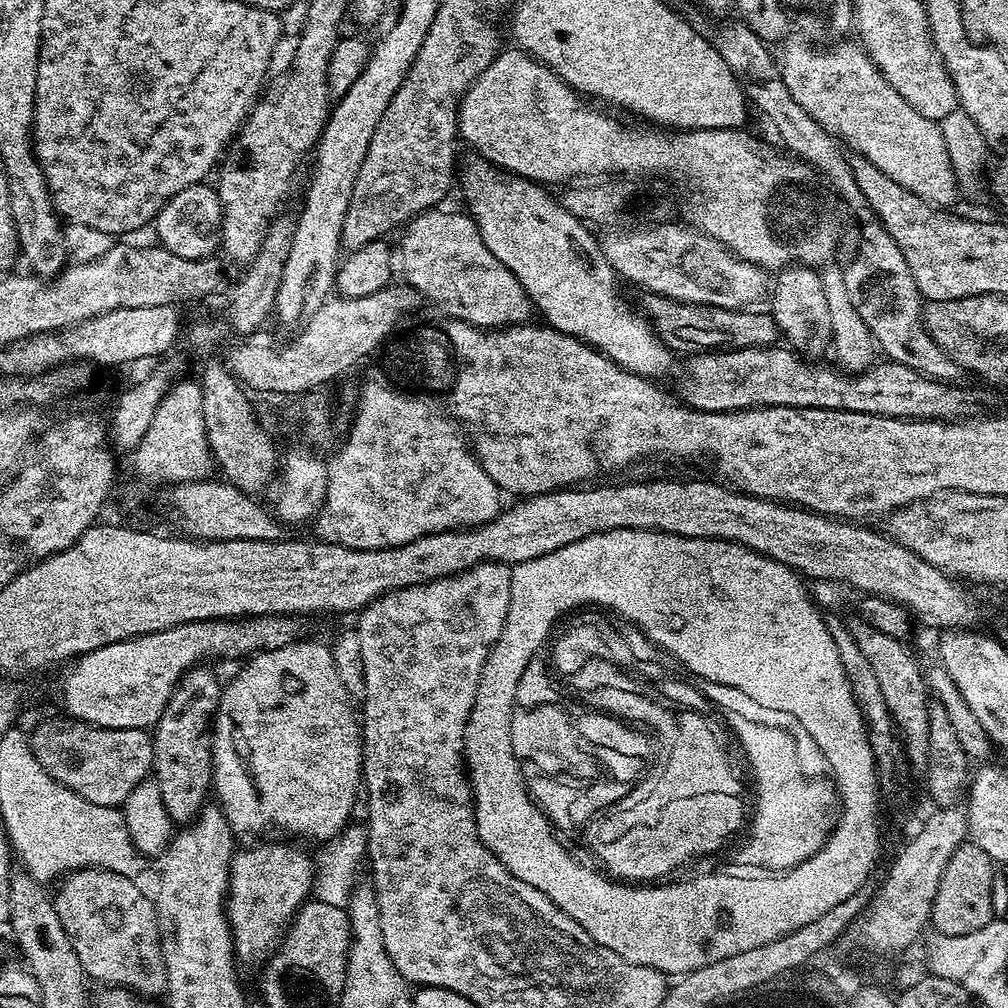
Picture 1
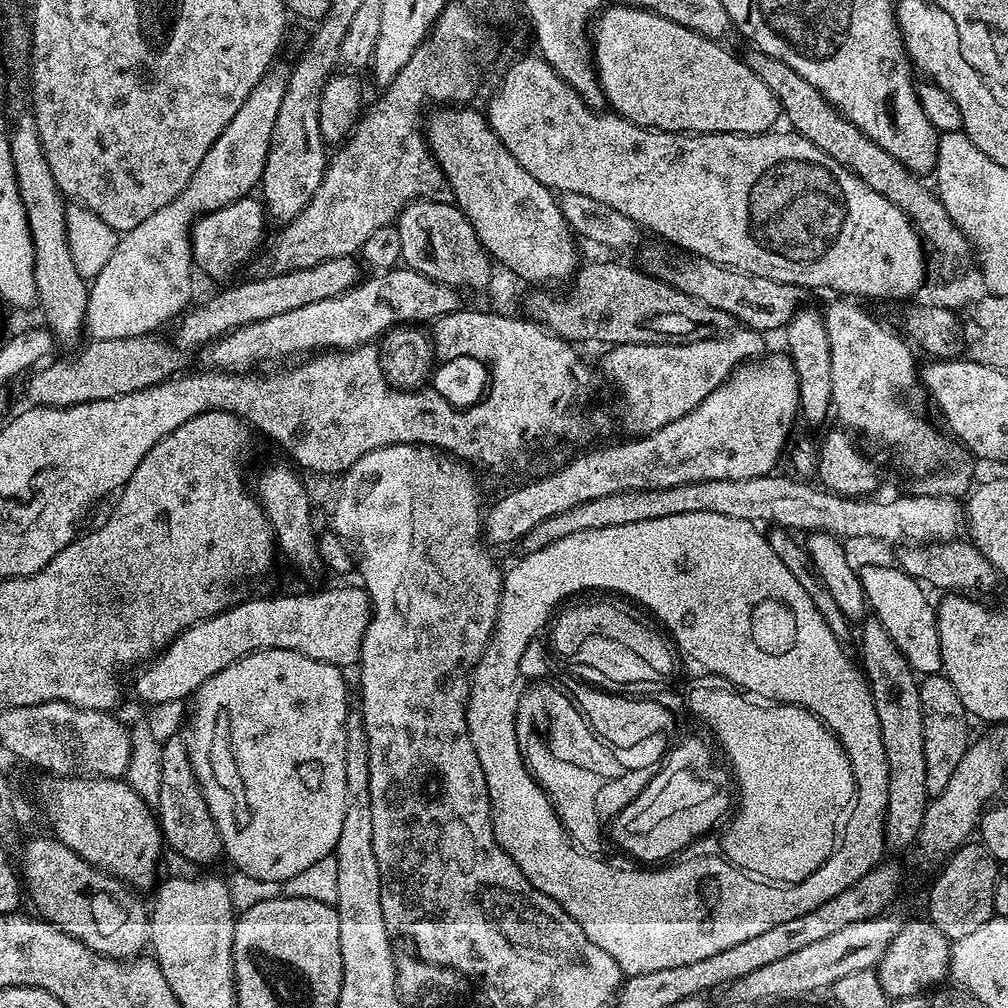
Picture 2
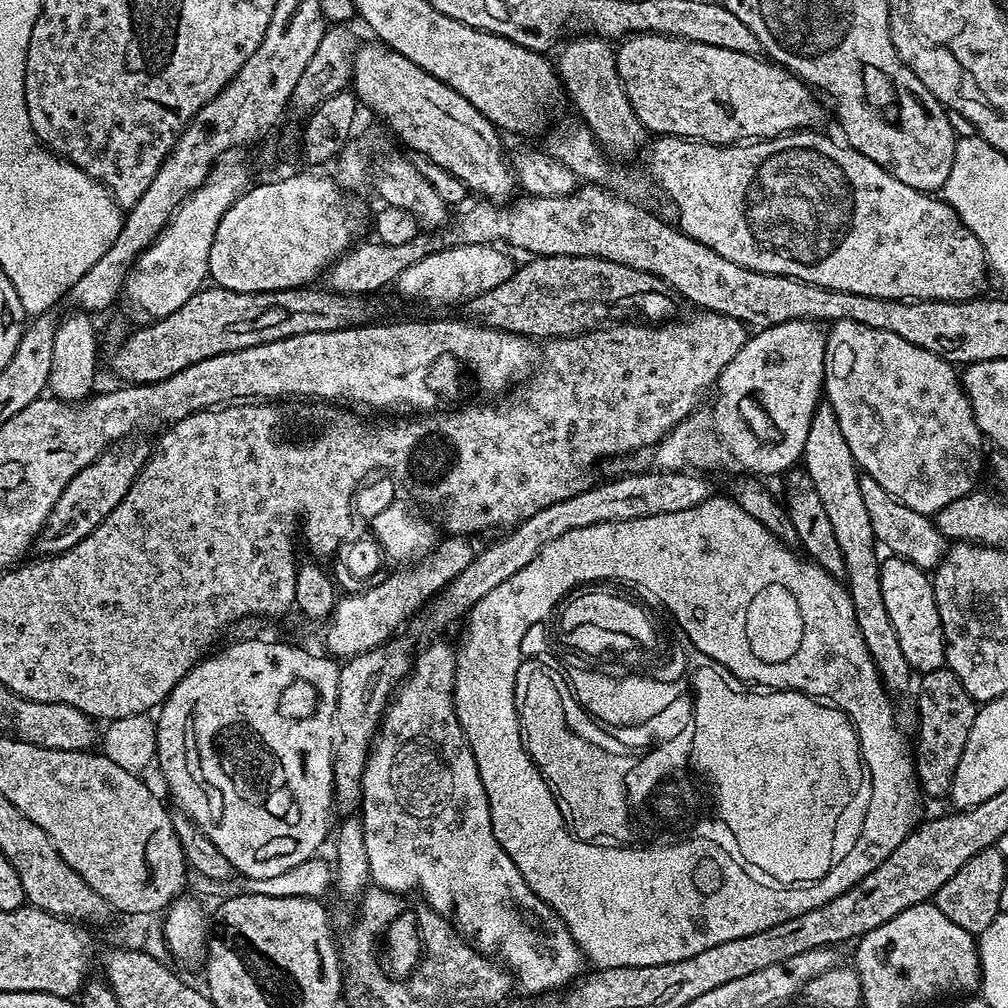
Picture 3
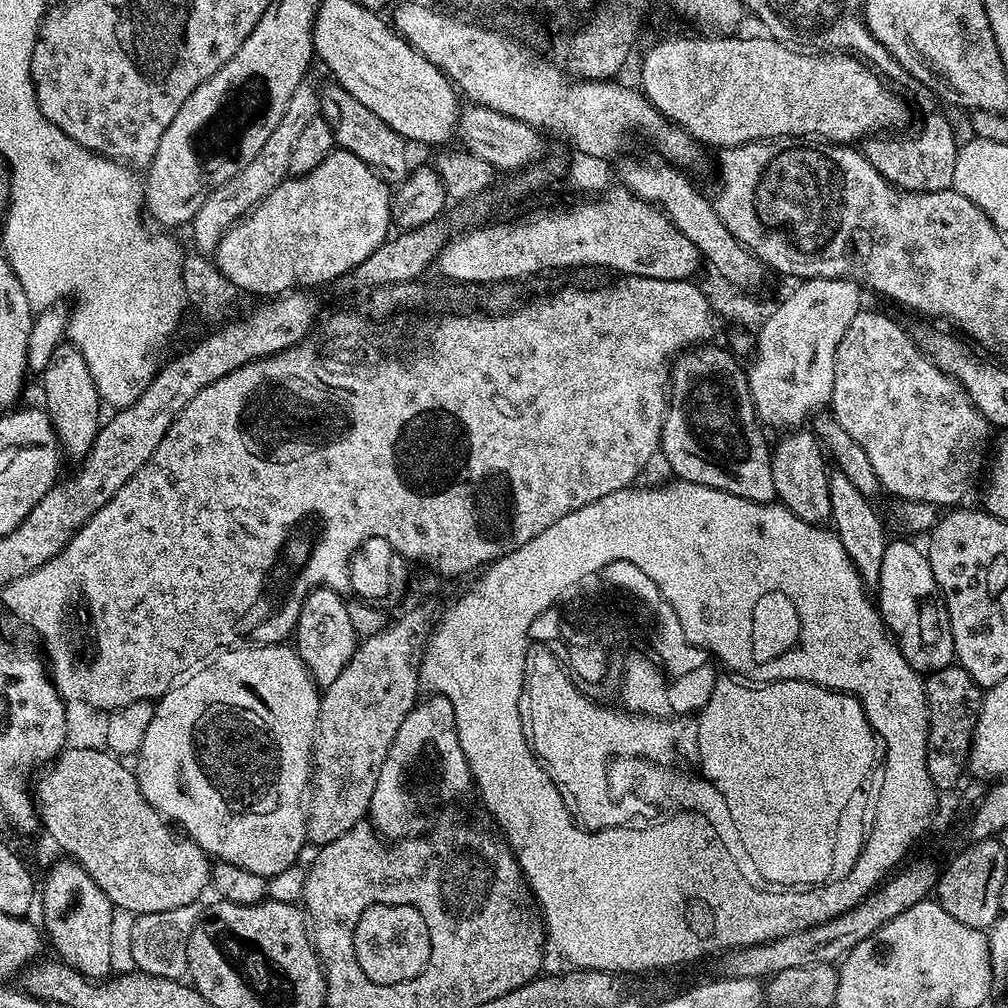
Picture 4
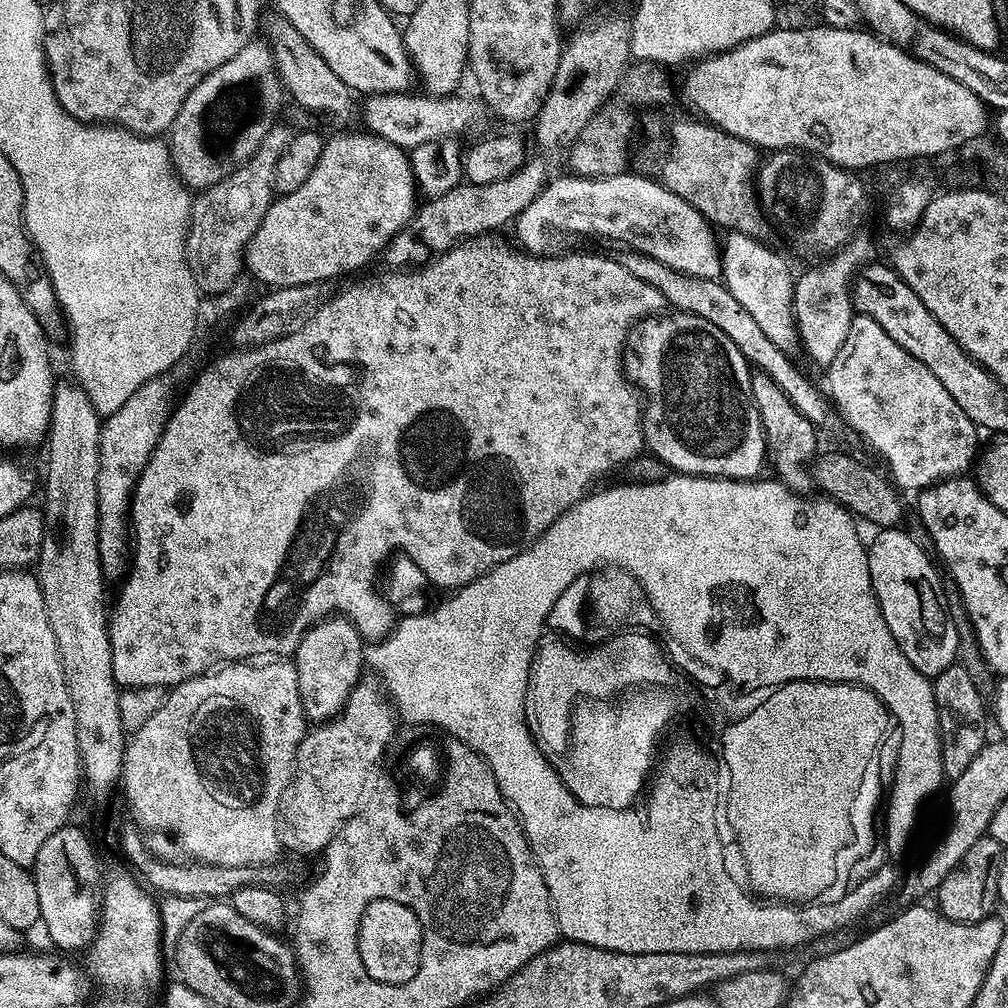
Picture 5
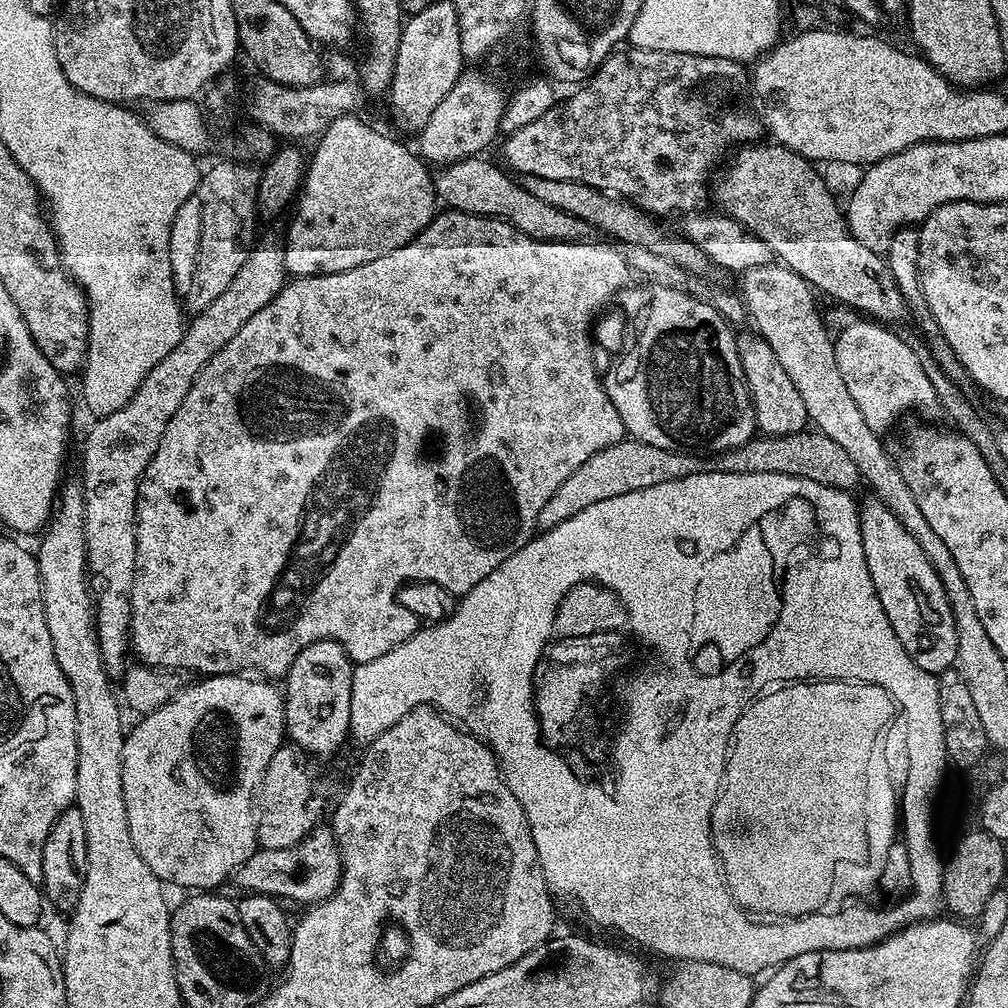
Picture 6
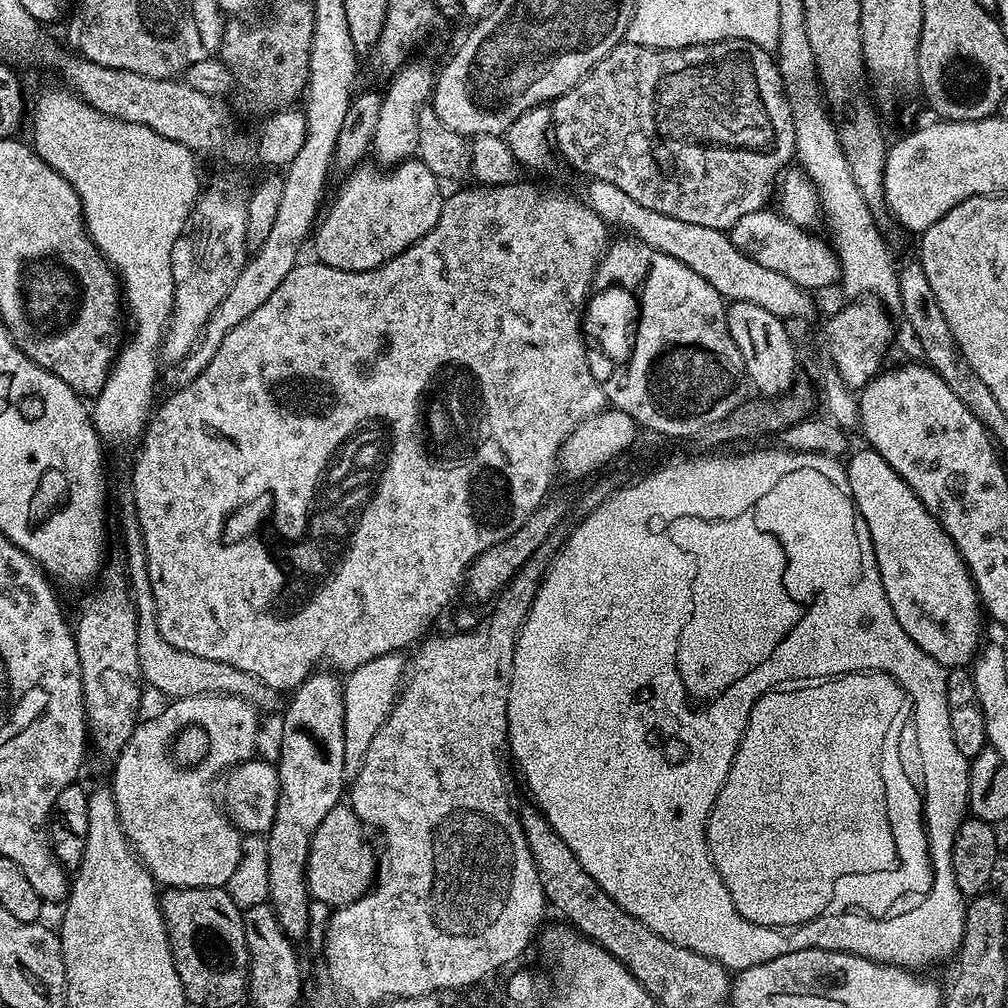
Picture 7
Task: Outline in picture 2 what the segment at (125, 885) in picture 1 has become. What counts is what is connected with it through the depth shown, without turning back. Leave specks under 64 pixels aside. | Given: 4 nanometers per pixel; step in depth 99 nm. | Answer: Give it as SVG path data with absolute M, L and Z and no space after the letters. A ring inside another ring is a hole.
M40 836L37 840L25 839L22 844L22 857L24 856L22 880L26 885L27 899L29 896L33 906L37 908L35 911L49 924L78 938L78 942L90 946L90 950L94 950L98 954L109 956L115 960L127 961L139 957L143 953L140 951L143 948L145 951L150 944L150 912L146 904L136 897L139 895L131 887L125 886L110 873L87 864L82 857L74 854L74 850L67 848L62 841L45 836Z

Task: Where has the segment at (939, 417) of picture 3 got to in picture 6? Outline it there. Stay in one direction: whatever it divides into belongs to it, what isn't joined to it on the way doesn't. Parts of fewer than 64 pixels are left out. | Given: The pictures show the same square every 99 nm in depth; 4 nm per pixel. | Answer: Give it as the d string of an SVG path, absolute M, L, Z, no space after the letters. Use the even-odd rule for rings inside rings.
M860 318L860 321L848 325L840 336L838 334L834 342L835 358L843 381L867 424L877 432L890 427L912 406L924 412L939 407L934 387L920 363L918 350L887 328L879 321Z

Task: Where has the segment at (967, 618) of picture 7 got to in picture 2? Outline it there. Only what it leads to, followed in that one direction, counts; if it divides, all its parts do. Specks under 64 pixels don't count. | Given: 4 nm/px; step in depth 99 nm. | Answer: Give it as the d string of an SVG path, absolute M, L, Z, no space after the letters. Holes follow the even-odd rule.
M868 564L859 569L862 590L868 599L868 606L873 617L885 627L895 646L905 656L906 662L913 672L921 677L937 675L942 669L942 646L938 638L938 626L936 625L936 609L933 601L928 601L929 593L925 591L919 580L915 580L910 574L903 572L899 566L892 568L888 564Z

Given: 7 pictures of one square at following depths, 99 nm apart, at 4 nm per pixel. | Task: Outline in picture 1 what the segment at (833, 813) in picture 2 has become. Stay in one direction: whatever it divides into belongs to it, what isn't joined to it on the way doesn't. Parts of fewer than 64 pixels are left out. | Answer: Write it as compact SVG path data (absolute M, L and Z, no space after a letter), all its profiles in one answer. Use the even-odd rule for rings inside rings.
M733 717L730 722L744 736L744 744L748 744L748 753L752 755L752 764L756 764L756 773L760 775L760 816L756 816L756 832L752 832L752 840L748 848L740 852L740 860L748 860L751 868L784 868L784 864L796 864L796 860L804 862L822 847L828 835L824 828L833 828L834 822L828 816L828 807L832 805L832 792L819 782L808 784L800 780L800 772L796 772L796 760L792 760L792 744L781 732L757 726L741 717Z

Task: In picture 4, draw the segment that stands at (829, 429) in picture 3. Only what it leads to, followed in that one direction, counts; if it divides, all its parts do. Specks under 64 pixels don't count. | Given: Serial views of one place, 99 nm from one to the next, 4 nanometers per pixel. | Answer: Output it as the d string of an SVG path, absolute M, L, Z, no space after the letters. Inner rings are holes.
M838 470L829 475L828 486L830 488L831 525L843 549L854 562L865 587L874 588L879 585L882 570L882 557L885 554L885 546L888 543L885 523L872 508L869 497L862 495L856 486L844 474Z

